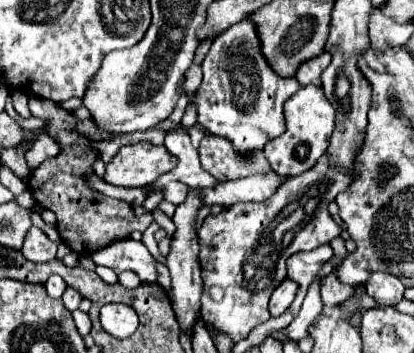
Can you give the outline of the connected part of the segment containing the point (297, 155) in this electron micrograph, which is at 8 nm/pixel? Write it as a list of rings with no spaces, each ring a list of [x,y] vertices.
[[[301,87],[285,101],[285,121],[287,131],[265,145],[265,157],[275,173],[293,177],[311,169],[317,159],[327,151],[327,141],[331,139],[335,127],[335,107],[327,101],[327,97],[323,97],[321,87]]]

